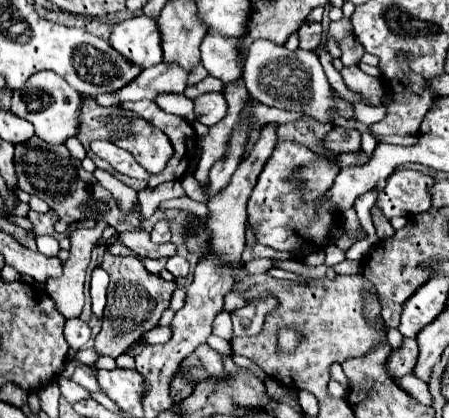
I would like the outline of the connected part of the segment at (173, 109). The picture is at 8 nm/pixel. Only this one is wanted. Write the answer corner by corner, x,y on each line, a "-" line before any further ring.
162,95
156,99
156,105
162,109
168,109
168,113
180,113
180,117
184,117
188,123
196,119
192,111
194,107
184,95

